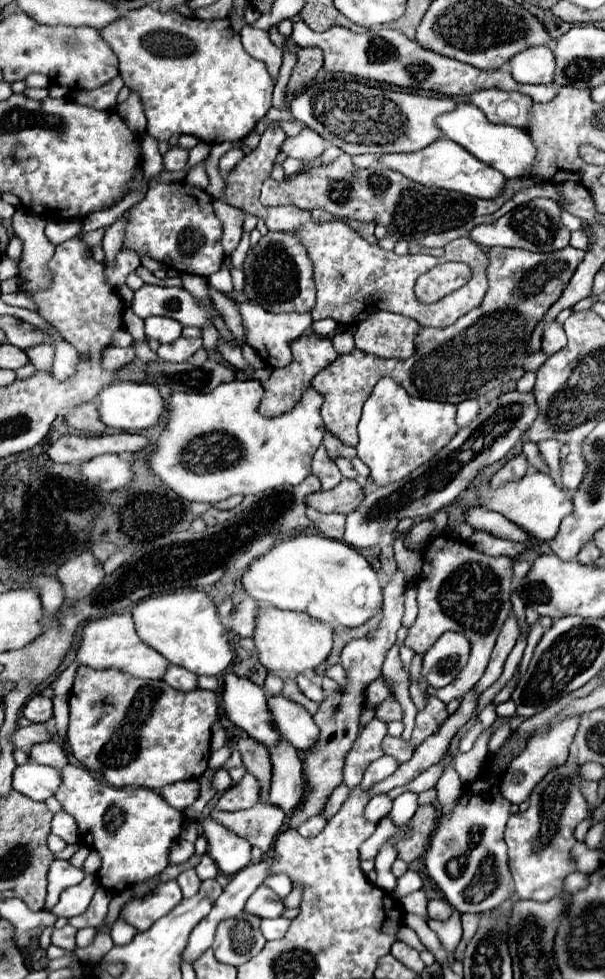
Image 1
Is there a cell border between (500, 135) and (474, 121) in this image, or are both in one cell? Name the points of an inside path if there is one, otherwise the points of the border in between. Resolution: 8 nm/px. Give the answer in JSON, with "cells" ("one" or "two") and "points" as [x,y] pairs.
{"cells":"one","points":[[483,135]]}

